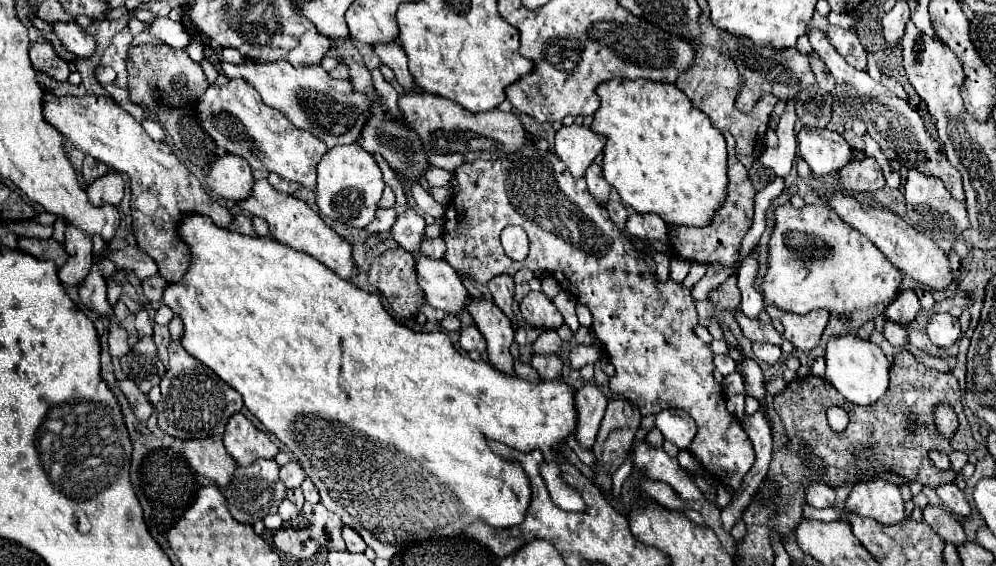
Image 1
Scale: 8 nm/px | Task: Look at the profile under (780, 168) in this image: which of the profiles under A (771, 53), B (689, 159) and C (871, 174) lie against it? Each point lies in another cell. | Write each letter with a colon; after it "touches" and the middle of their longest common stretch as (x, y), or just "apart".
A: touches (794, 107)
B: apart
C: apart

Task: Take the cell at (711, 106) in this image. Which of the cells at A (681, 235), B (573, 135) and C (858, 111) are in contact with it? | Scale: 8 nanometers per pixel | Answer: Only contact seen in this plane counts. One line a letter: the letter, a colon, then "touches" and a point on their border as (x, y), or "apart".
A: touches (735, 149)
B: apart
C: apart

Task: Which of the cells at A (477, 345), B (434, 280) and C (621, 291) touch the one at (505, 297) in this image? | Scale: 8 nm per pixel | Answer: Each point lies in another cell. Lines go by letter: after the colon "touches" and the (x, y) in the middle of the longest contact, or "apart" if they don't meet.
A: apart
B: apart
C: touches (498, 275)

